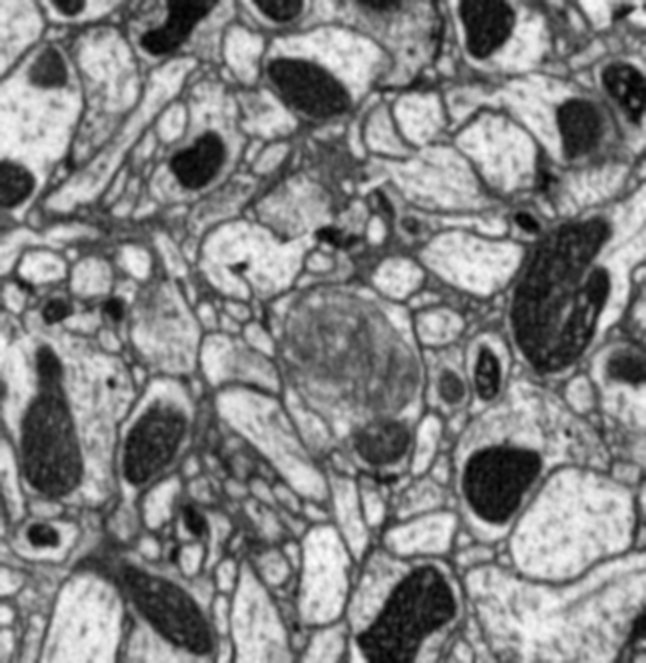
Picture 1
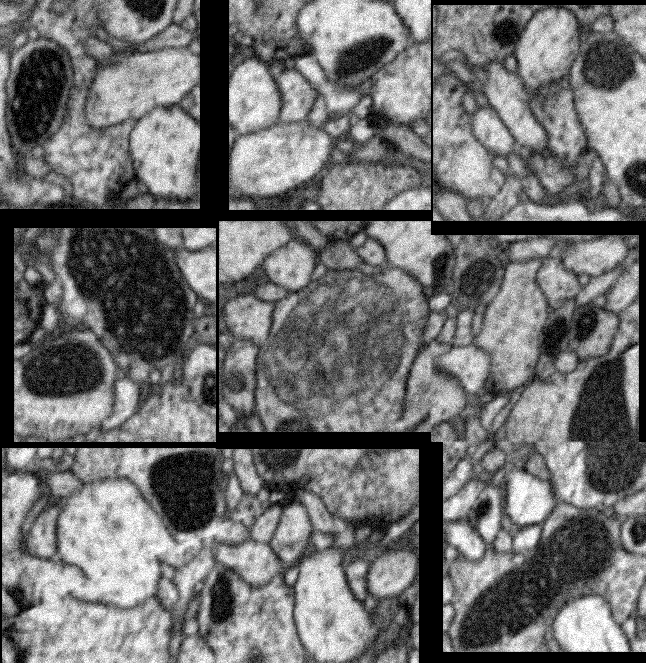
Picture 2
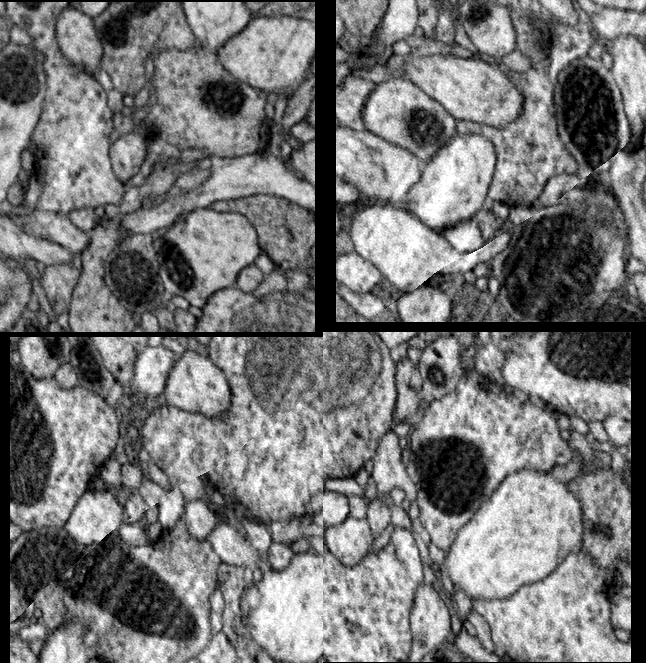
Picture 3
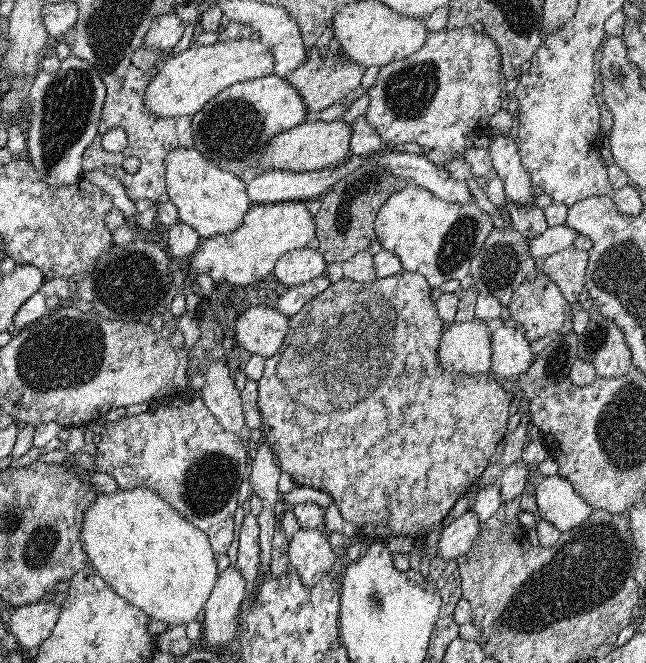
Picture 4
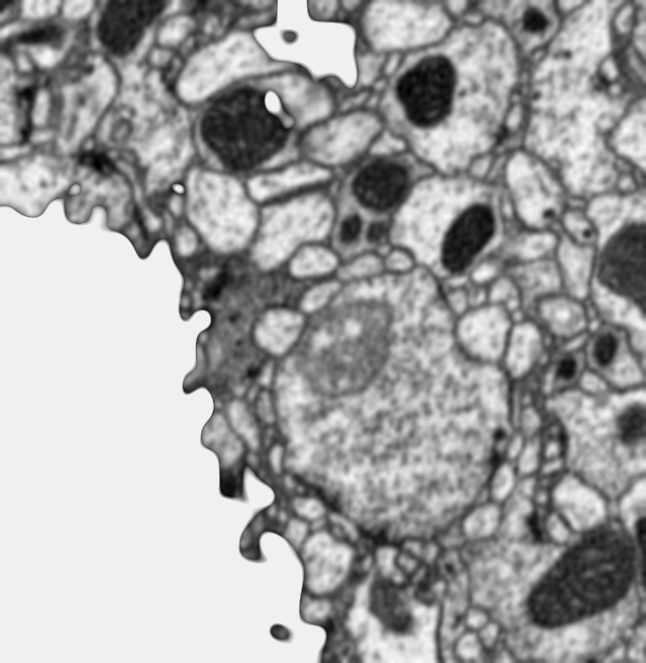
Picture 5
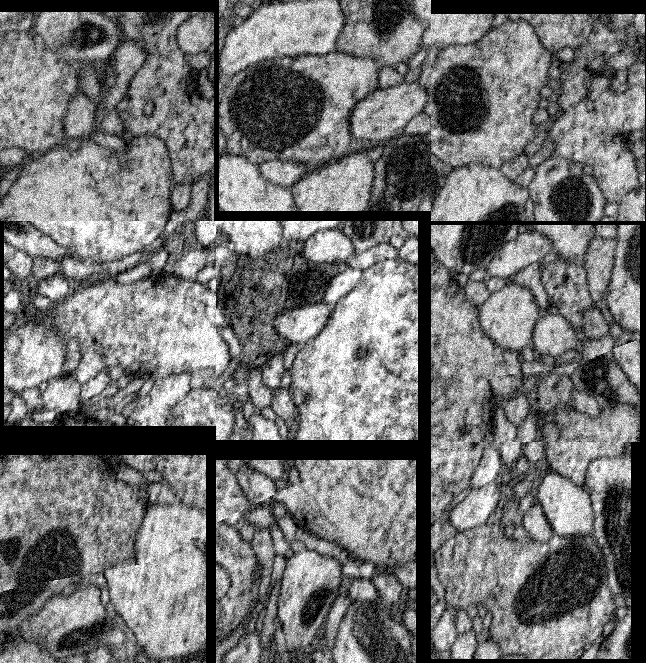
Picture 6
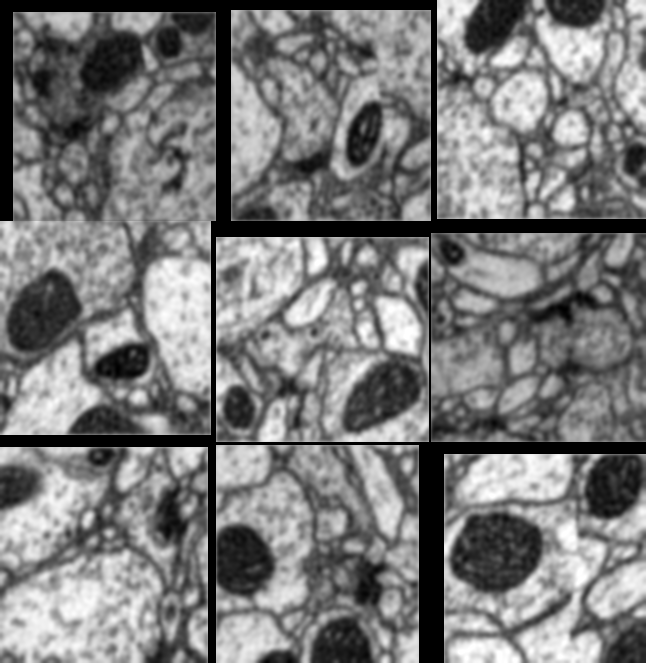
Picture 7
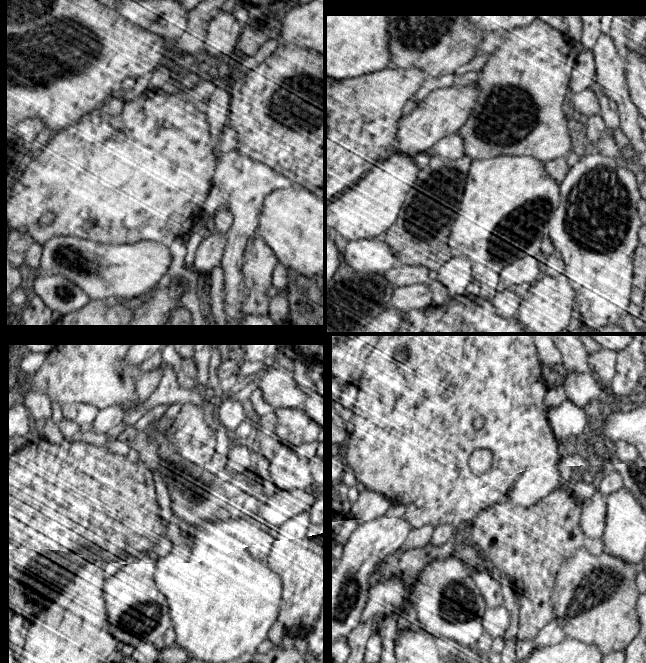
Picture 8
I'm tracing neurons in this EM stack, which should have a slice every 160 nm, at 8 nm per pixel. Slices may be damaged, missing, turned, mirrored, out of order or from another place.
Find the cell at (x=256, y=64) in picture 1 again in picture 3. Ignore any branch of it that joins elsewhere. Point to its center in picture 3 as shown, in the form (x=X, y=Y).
(x=215, y=11)

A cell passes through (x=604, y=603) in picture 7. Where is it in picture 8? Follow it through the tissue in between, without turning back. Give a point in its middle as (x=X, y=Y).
(x=443, y=113)

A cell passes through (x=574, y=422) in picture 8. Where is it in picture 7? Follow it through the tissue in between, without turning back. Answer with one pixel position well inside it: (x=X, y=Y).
(x=317, y=255)

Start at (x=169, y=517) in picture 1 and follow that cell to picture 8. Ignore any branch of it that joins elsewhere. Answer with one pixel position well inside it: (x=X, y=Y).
(x=627, y=532)

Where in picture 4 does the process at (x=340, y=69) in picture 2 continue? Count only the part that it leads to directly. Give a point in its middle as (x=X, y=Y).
(x=373, y=36)

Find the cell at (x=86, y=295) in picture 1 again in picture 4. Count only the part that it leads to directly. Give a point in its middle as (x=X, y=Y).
(x=566, y=268)

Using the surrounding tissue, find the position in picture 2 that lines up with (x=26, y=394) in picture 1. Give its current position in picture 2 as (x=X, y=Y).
(x=616, y=420)

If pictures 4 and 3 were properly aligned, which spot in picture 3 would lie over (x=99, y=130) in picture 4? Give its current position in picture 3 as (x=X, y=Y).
(x=544, y=130)

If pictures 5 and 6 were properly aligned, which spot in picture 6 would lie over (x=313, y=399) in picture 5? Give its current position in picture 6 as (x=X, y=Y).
(x=316, y=391)

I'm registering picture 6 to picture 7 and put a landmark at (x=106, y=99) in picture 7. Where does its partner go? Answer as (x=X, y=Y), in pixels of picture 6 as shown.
(x=313, y=319)

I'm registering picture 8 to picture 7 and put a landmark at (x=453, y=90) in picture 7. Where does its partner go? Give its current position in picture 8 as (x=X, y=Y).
(x=465, y=309)

